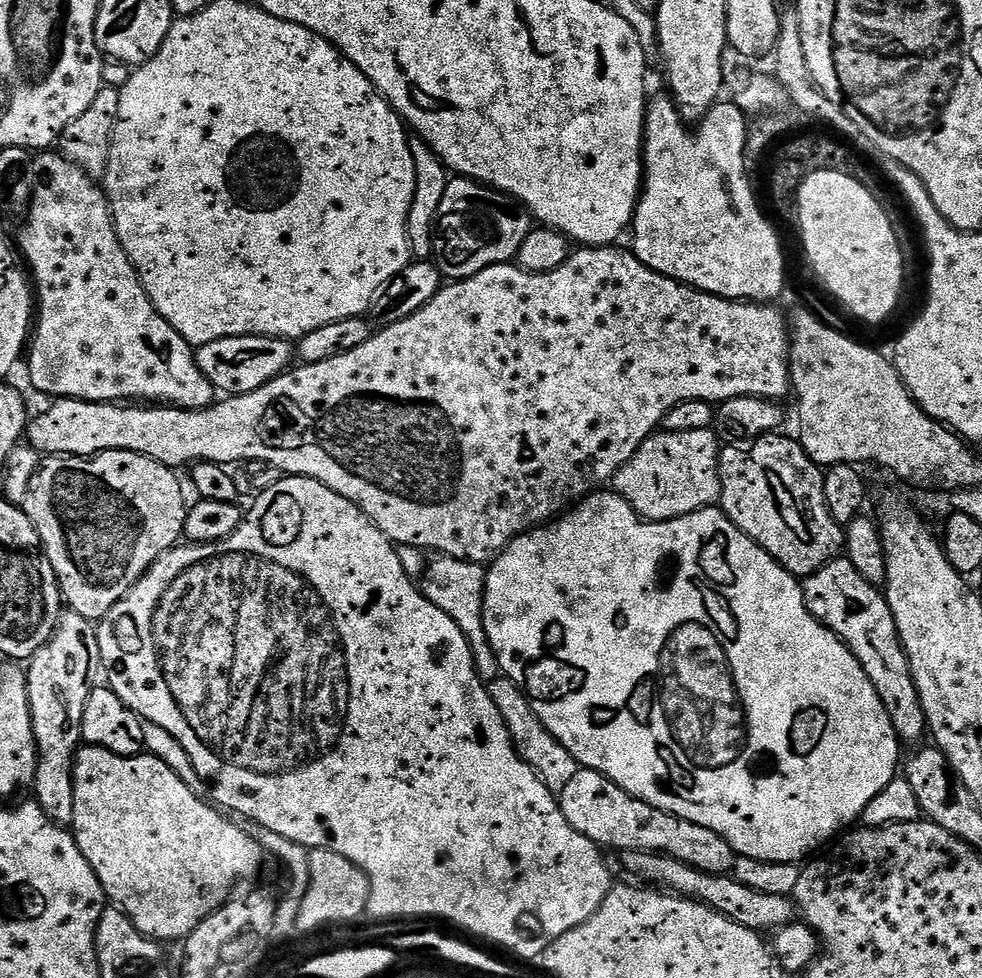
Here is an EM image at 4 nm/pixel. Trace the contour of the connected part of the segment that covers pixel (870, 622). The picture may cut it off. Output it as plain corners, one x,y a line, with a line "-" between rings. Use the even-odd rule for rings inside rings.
846,558
832,560
812,575
803,577
802,587
804,601
812,615
831,632
836,633
838,639
852,651
854,658
858,658
862,670
866,670
866,678
874,682
874,690
878,690
878,698
882,698
886,714
890,714
890,722
894,722
894,730
901,741
908,745
926,736
928,719
922,710
922,698
912,677
908,655
900,641
898,626
894,622
894,614
888,605
887,595
877,585
866,582
866,578
862,578
862,574
858,574
858,570
854,570
854,566

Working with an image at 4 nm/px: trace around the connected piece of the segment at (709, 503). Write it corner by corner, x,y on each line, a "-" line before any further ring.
712,428
689,432
657,431
644,441
639,450
616,472
615,491
645,520
673,520
691,512
713,507
720,499
721,441

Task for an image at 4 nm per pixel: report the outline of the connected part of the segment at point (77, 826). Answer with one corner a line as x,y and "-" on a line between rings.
84,746
76,754
76,765
72,773
74,774
74,818
70,828
76,837
78,850
82,850
86,862
94,870
105,897
113,905
118,906
128,916
130,922
134,926
138,926
141,934
147,936
148,939
157,942
165,942
164,940
183,941
208,915
218,911
231,897
232,889
237,881
258,877
260,867
263,866
264,860
266,861
266,853
259,839
255,835
251,836
246,829
239,828
235,824
237,821
225,815
219,807
213,806
207,799
204,801
203,795
190,790
190,786
186,786
186,782
182,782
182,778
178,778
178,774
174,774
174,770
170,770
170,766
166,766
166,762
162,762
156,756
151,754
119,756
105,748

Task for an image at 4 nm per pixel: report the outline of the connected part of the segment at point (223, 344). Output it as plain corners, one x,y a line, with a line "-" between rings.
235,336
218,338
218,342
203,344
195,349
198,370
210,378
217,393
225,397
241,396
258,390
266,382
278,378
283,372
293,367
293,341
283,340
277,336

